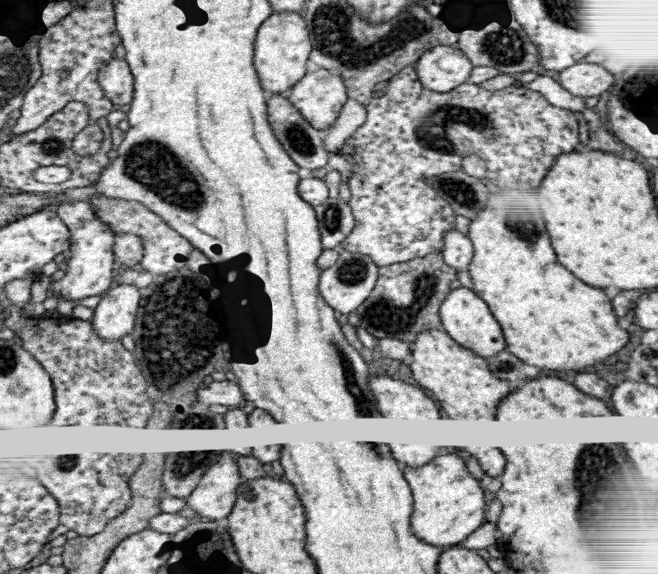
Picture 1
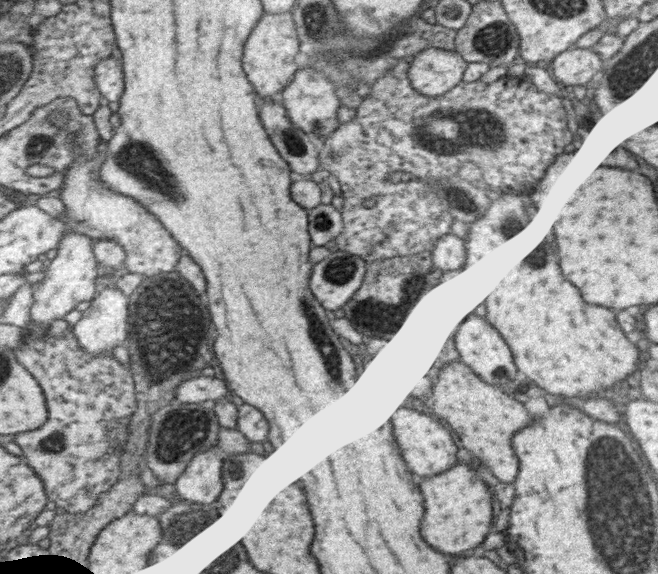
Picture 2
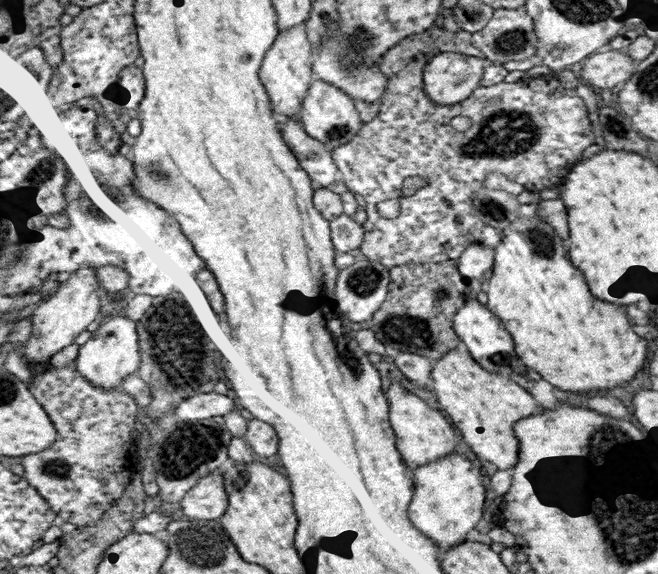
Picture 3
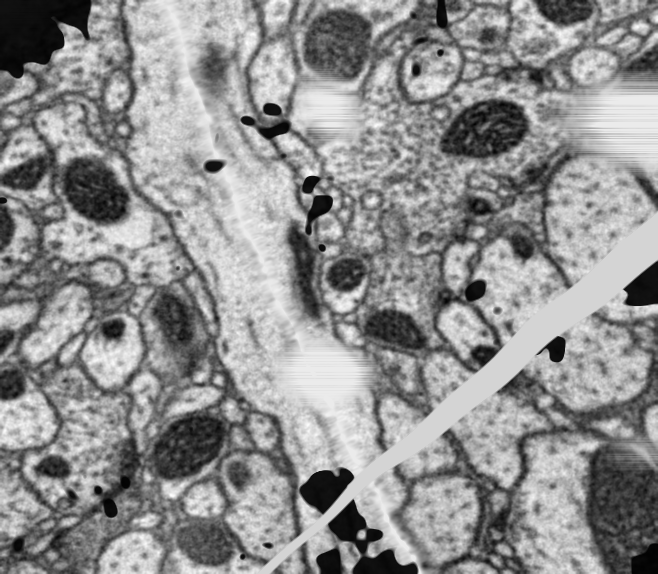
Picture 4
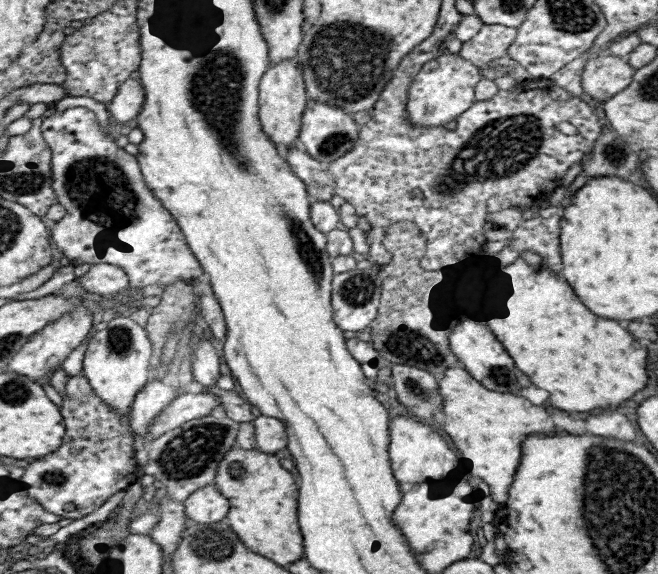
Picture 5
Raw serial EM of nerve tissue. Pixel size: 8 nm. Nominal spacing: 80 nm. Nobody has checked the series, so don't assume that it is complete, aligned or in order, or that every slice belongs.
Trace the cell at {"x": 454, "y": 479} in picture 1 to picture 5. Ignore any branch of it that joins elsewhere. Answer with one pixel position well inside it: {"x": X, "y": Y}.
{"x": 435, "y": 514}

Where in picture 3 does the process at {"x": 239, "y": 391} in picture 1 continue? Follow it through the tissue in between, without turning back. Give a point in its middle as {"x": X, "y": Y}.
{"x": 200, "y": 407}

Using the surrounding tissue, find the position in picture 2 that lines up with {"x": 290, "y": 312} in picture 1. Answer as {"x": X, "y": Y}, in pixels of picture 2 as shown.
{"x": 276, "y": 308}

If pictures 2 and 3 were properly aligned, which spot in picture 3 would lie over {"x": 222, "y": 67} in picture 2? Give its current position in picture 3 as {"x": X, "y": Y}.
{"x": 239, "y": 74}

